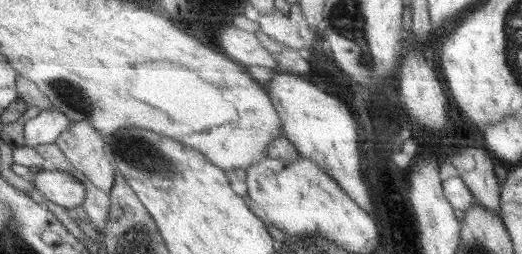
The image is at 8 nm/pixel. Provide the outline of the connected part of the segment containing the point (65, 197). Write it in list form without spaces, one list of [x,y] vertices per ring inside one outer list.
[[[52,167],[38,170],[34,183],[47,199],[68,210],[83,206],[88,197],[88,189],[83,181]]]

